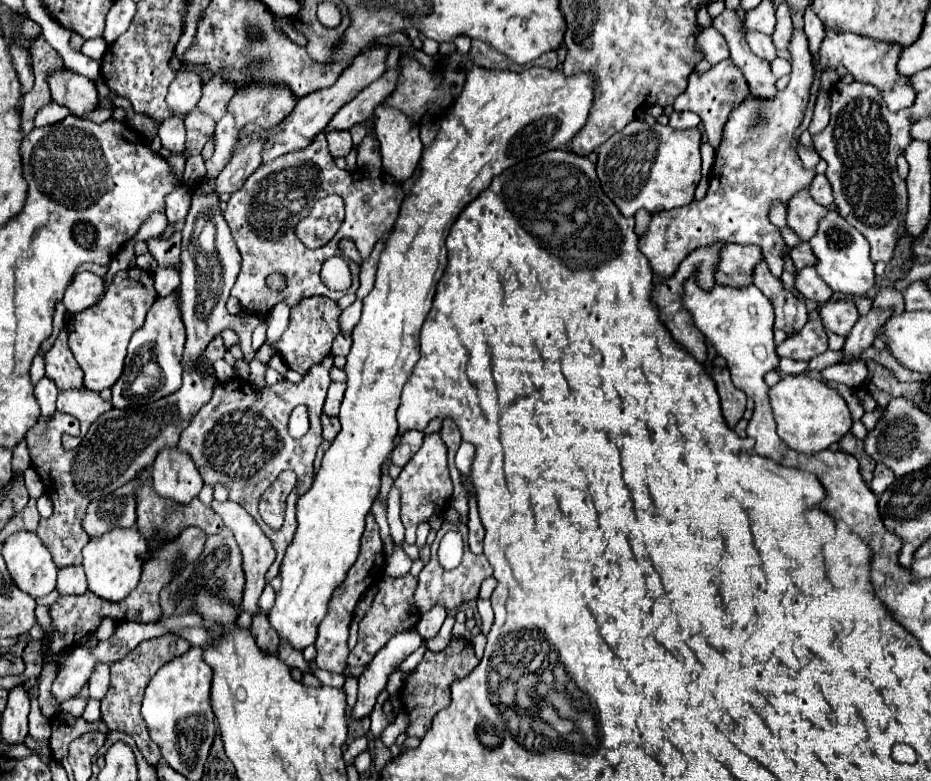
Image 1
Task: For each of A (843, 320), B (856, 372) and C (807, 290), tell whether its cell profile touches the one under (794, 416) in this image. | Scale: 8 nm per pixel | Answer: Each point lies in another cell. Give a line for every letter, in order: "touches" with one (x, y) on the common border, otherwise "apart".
A: apart
B: touches (824, 380)
C: apart

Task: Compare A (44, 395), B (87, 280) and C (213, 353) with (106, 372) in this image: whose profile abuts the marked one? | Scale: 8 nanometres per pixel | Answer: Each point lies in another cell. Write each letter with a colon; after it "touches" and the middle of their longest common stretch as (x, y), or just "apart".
A: apart
B: touches (87, 307)
C: apart

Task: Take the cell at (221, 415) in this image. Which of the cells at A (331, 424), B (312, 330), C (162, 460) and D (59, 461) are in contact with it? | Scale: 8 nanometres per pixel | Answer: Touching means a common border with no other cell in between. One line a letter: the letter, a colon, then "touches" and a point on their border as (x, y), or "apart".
A: touches (321, 426)
B: touches (316, 363)
C: touches (193, 461)
D: touches (197, 412)

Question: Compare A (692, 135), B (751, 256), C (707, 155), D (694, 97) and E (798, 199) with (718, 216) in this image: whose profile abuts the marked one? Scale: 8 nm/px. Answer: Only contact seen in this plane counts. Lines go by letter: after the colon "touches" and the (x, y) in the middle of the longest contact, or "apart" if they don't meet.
A: touches (673, 208)
B: touches (748, 244)
C: touches (713, 164)
D: touches (727, 120)
E: touches (795, 192)

